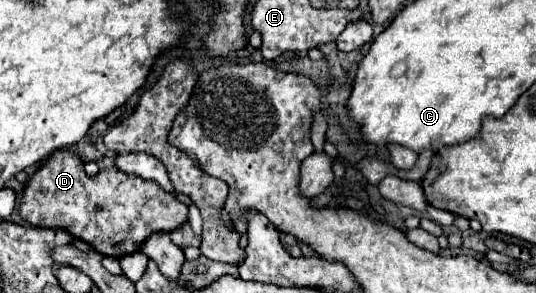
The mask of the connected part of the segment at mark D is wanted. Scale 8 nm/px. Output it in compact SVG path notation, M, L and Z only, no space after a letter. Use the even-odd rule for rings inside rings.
M70 149L54 151L38 167L38 171L32 175L32 179L24 187L22 201L18 205L18 213L20 213L20 217L24 221L28 221L34 227L64 229L70 235L74 235L76 239L92 245L94 251L98 251L100 255L108 255L108 257L116 257L116 259L124 257L124 253L130 255L130 253L140 251L142 243L150 235L154 235L154 233L170 233L170 231L178 229L180 225L184 225L188 221L188 205L184 205L174 195L170 195L164 189L160 189L160 185L156 185L154 181L142 179L138 175L122 173L116 167L106 167L98 175L90 177L84 171L82 159Z

